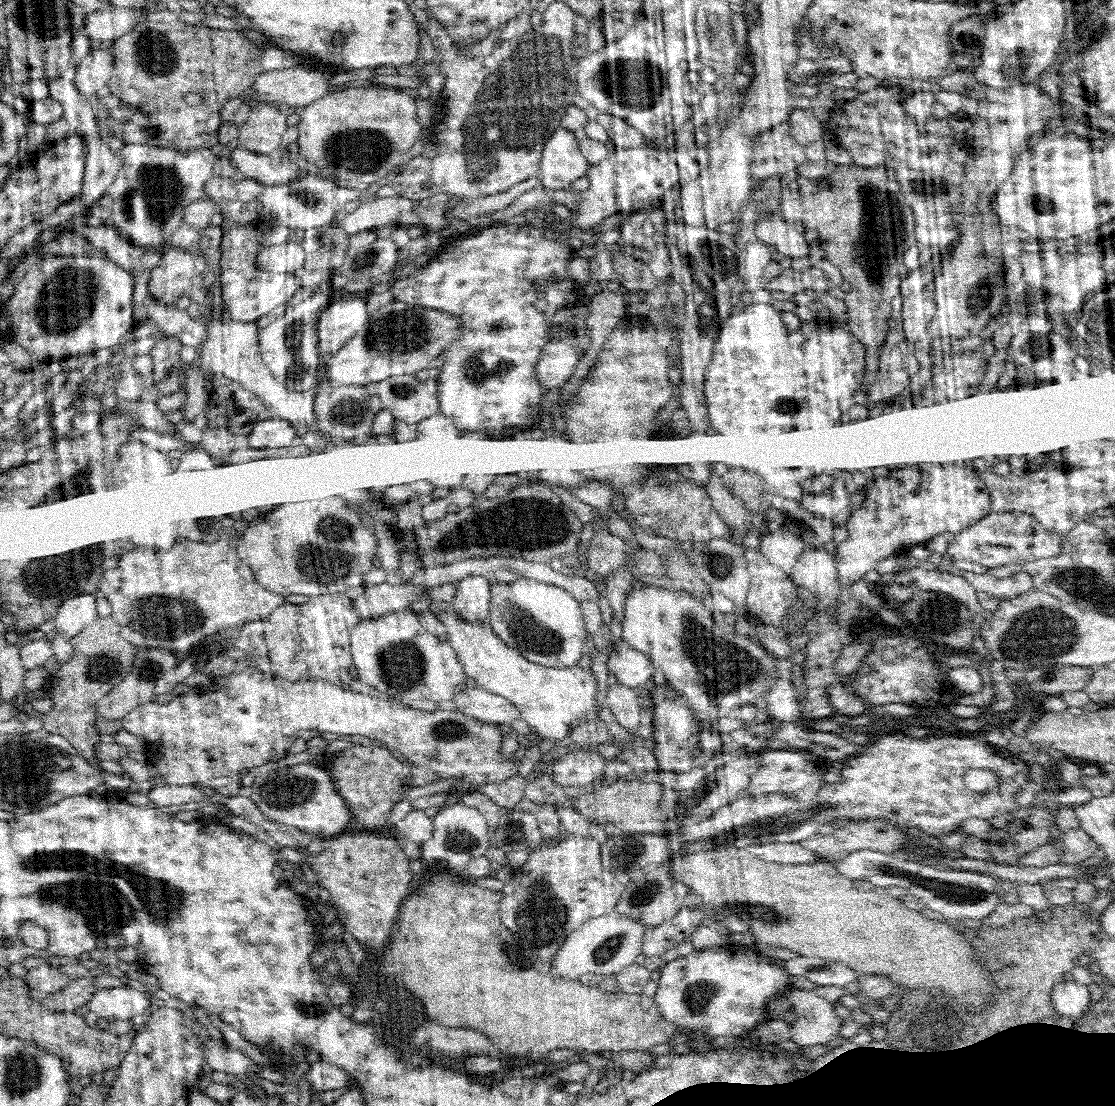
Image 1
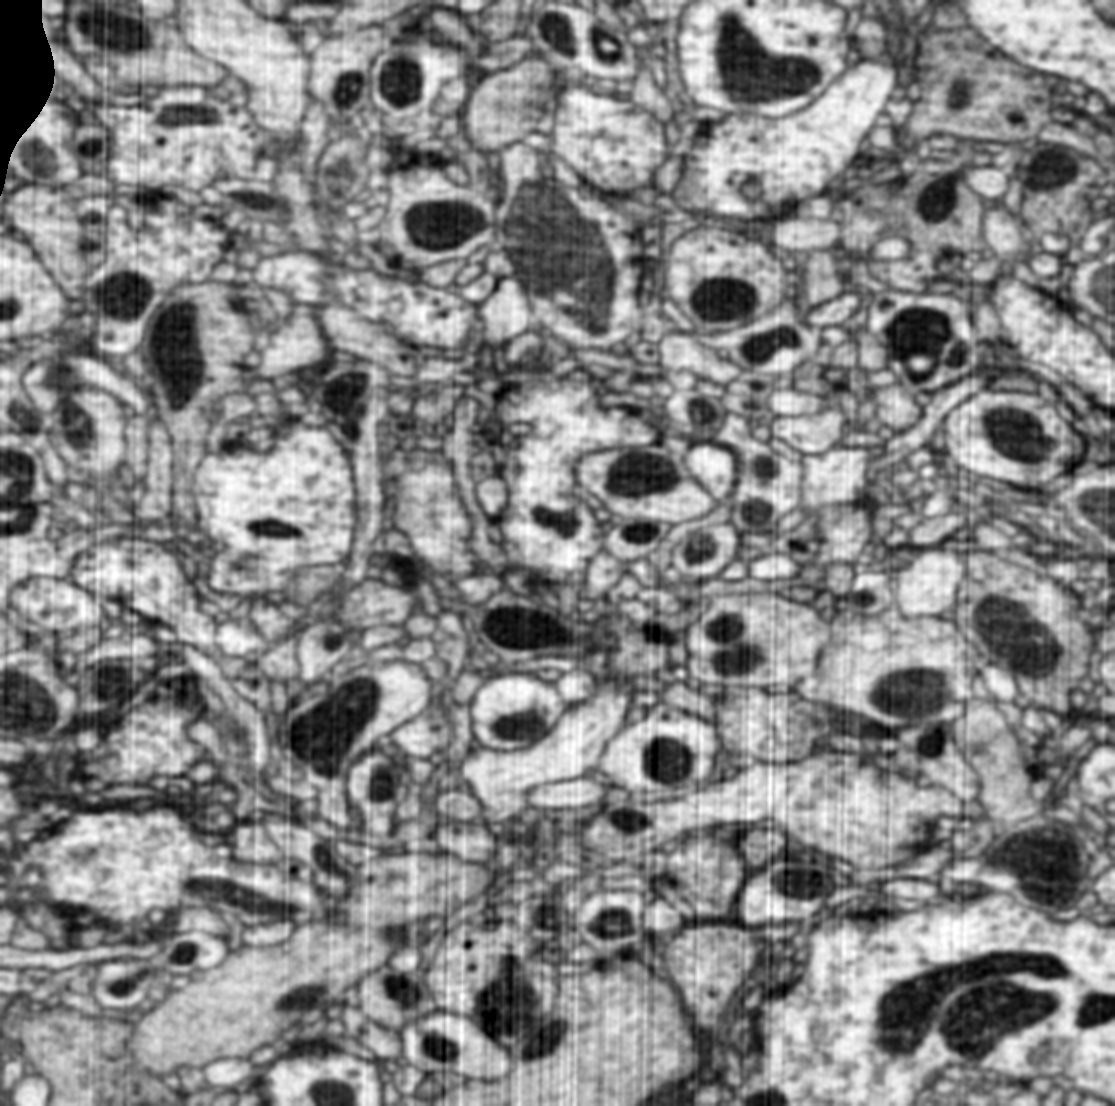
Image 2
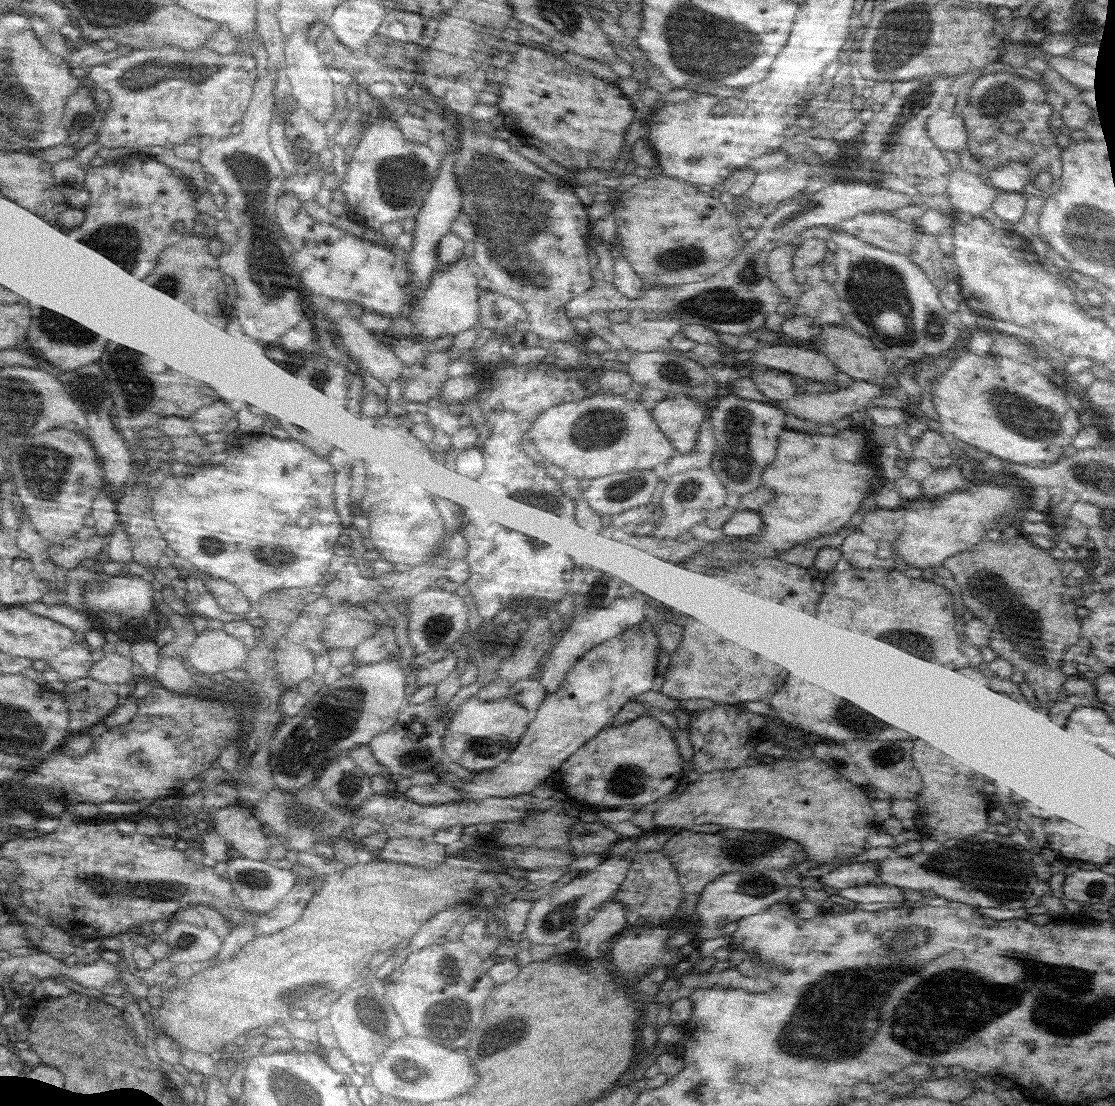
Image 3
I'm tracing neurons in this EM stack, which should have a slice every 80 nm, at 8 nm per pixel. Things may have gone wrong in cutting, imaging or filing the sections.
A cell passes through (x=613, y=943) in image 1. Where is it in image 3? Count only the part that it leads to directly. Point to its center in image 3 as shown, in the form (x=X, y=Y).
(x=410, y=1069)

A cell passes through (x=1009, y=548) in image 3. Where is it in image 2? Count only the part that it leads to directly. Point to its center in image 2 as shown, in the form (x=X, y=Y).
(x=1025, y=623)

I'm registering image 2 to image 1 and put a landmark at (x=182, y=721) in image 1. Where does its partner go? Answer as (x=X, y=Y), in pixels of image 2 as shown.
(x=896, y=806)

